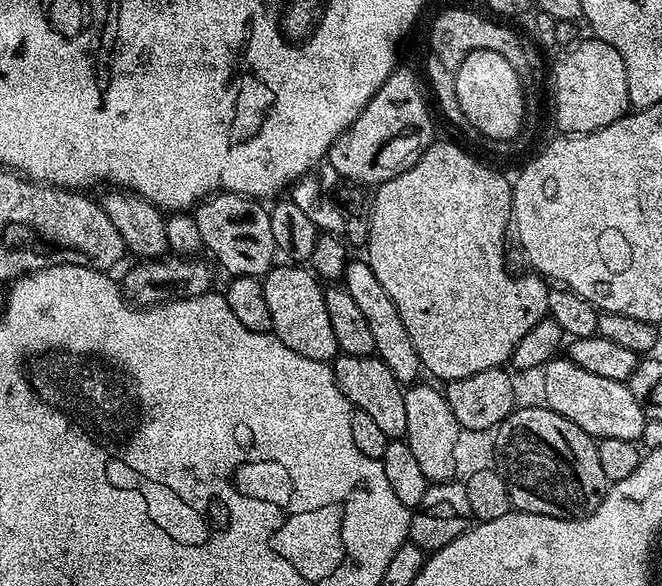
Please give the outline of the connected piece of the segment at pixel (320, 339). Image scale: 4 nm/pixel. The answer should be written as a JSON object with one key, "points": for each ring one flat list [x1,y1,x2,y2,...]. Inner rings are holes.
{"points":[[273,266,262,280,266,303,270,305,272,332,286,346,290,346,294,354,302,354,302,358,331,361,337,355,338,349,334,326,330,326,330,314,326,314,321,281,307,267,288,267,292,268]]}

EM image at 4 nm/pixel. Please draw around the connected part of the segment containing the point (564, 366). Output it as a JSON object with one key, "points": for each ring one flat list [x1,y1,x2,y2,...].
{"points":[[553,358,543,365,544,400,547,407,554,409,562,418,570,418,574,426,586,430,593,438,626,438,639,441,643,434,645,419,638,398,625,382,614,382,610,378,601,378,582,370,574,361,567,358]]}

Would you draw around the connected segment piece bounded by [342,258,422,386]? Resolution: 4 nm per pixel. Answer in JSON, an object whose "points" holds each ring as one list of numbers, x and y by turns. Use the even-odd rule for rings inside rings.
{"points":[[349,259,344,271,342,286,350,294,350,298,354,298,354,302,366,317,366,323,370,325,370,335,373,336,376,347,375,355,380,357,383,364,390,366,390,374,398,378,401,386,411,386,417,383,422,376,418,350,414,350,414,342,410,342,410,334,406,334,406,326,402,322,402,314,398,314,398,306,394,306,394,298,386,294,382,282,378,282,367,259]]}

